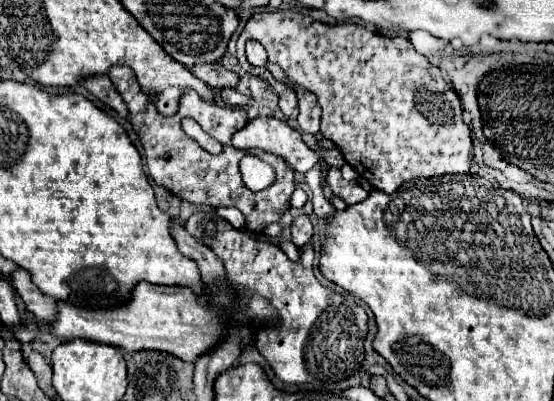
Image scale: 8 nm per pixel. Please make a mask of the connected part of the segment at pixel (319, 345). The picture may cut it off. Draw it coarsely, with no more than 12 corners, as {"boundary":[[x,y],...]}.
{"boundary":[[198,211],[186,231],[238,291],[264,293],[280,329],[256,349],[288,385],[364,361],[362,303],[298,261]]}

